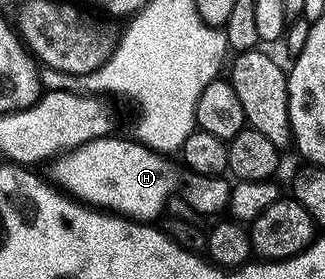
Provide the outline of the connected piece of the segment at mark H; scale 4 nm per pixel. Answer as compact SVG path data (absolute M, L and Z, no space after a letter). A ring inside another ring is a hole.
M110 135L93 139L57 157L51 165L52 180L67 195L86 206L124 215L137 222L156 220L169 195L180 189L182 168L176 162L169 163L173 161L135 139L116 137Z

